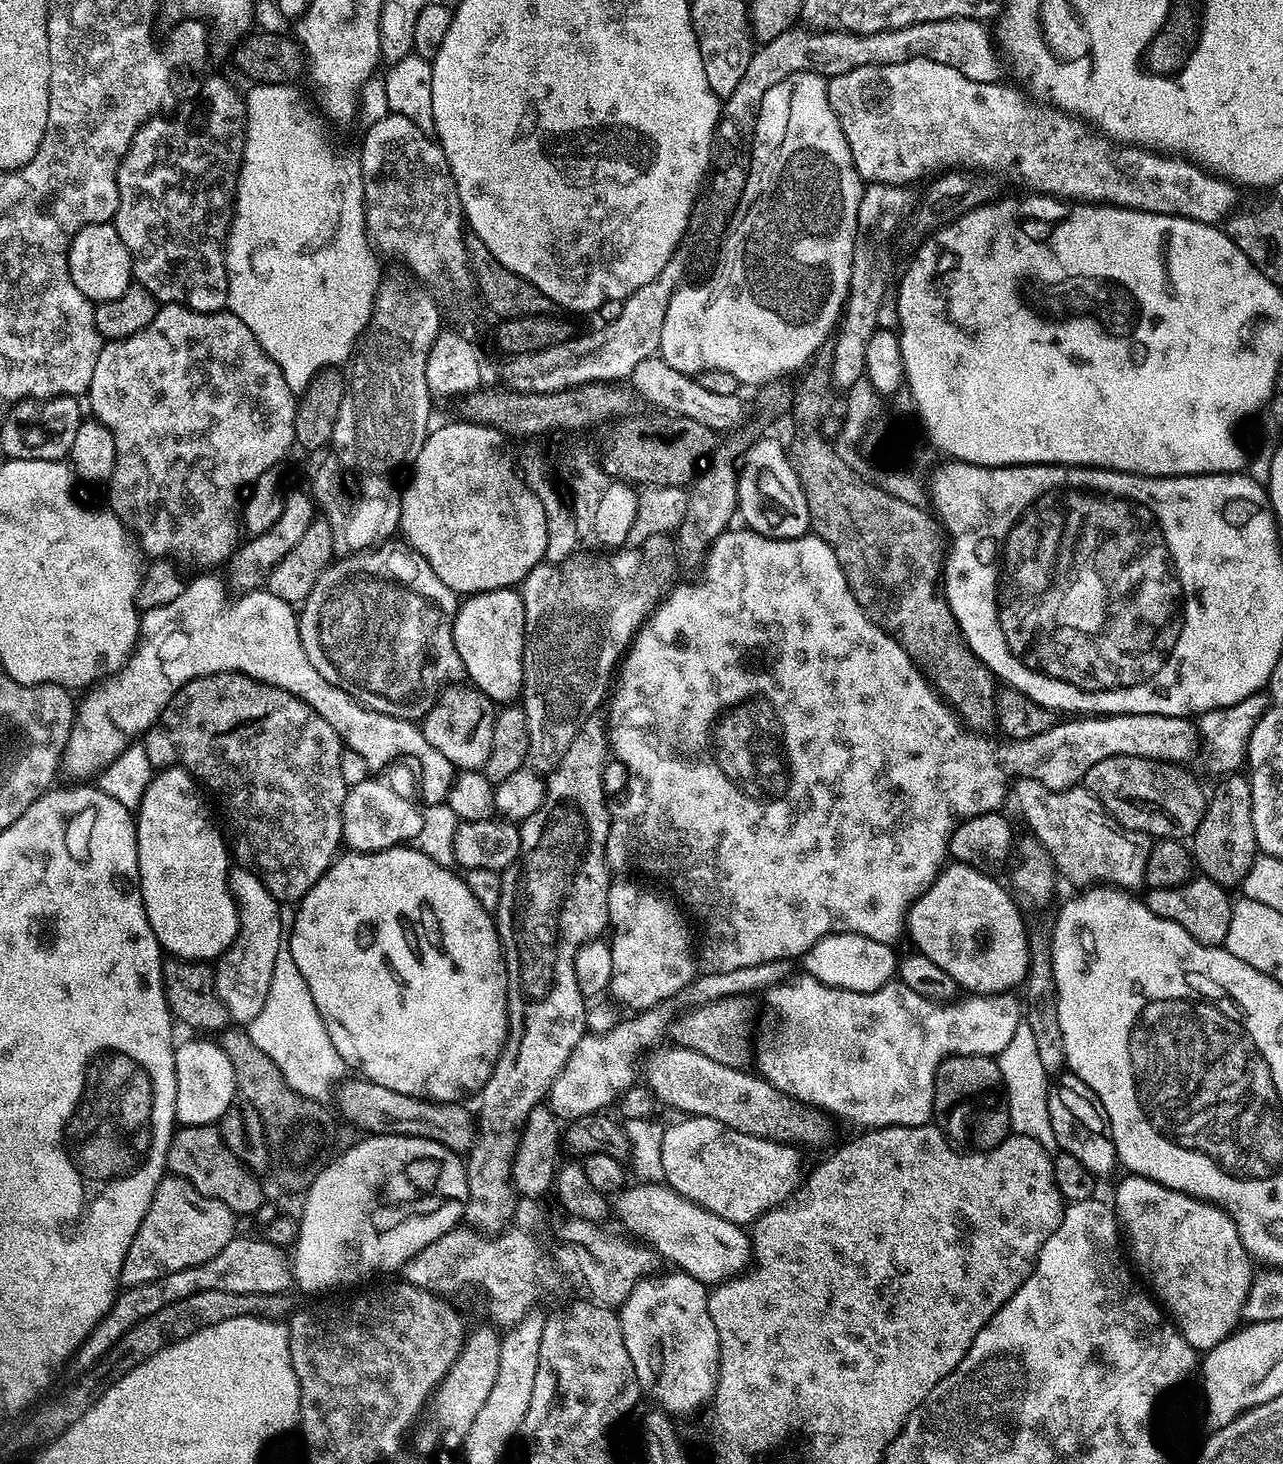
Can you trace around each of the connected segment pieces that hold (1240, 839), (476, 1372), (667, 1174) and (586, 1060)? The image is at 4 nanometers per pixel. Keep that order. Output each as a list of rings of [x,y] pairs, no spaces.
[[[1231,773],[1230,777],[1224,779],[1209,795],[1207,814],[1209,816],[1207,824],[1204,829],[1200,831],[1200,835],[1190,844],[1190,855],[1194,862],[1194,870],[1196,877],[1213,880],[1215,884],[1224,885],[1225,889],[1235,889],[1241,881],[1246,878],[1252,869],[1258,863],[1258,841],[1256,838],[1256,831],[1252,828],[1252,814],[1253,814],[1253,798],[1255,791],[1251,781],[1242,777],[1241,773]]]
[[[488,1328],[467,1333],[458,1358],[453,1362],[452,1368],[446,1373],[444,1379],[436,1385],[430,1400],[430,1406],[434,1410],[432,1420],[435,1427],[446,1432],[450,1444],[464,1437],[470,1430],[470,1426],[474,1426],[474,1418],[478,1418],[478,1410],[482,1410],[482,1402],[486,1402],[486,1397],[490,1395],[490,1389],[494,1386],[494,1378],[498,1378],[501,1337],[495,1336],[491,1332],[493,1329]]]
[[[688,1116],[664,1129],[664,1180],[679,1196],[718,1214],[718,1218],[751,1226],[760,1215],[797,1191],[802,1172],[800,1176],[800,1160],[792,1148],[784,1142],[742,1134],[714,1118]]]
[[[665,1002],[637,1011],[627,1020],[621,1019],[618,1024],[604,1034],[586,1034],[574,1046],[566,1066],[554,1078],[546,1097],[546,1106],[561,1122],[573,1122],[586,1115],[603,1113],[607,1104],[615,1105],[618,1097],[633,1087],[638,1072],[632,1067],[637,1067],[638,1059],[643,1050],[659,1045],[665,1039],[668,1025],[672,1021],[674,1009],[671,1003]]]

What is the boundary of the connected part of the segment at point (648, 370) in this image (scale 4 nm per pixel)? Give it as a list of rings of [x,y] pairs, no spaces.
[[[660,356],[644,357],[632,368],[630,373],[630,384],[634,392],[644,401],[649,400],[650,403],[664,408],[670,412],[669,415],[684,419],[686,417],[695,419],[697,422],[701,422],[706,426],[710,432],[717,432],[722,430],[725,426],[730,426],[734,422],[738,422],[738,418],[741,417],[742,400],[739,393],[734,395],[721,395],[715,392],[706,390],[698,382],[696,378],[691,378],[689,373],[684,373],[673,364],[669,364],[667,359]]]

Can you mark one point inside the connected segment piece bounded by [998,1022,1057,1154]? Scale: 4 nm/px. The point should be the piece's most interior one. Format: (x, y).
(1025, 1083)

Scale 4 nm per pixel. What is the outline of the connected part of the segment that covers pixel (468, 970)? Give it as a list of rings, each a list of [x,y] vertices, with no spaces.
[[[405,850],[380,859],[364,858],[348,863],[352,864],[345,868],[337,867],[323,878],[318,878],[318,882],[314,882],[311,890],[299,900],[295,909],[296,921],[292,926],[290,924],[290,935],[286,940],[286,951],[294,958],[294,966],[302,970],[306,986],[310,986],[314,1006],[318,1006],[318,1014],[322,1014],[330,1042],[334,1042],[334,1050],[338,1050],[349,1069],[357,1068],[363,1079],[386,1086],[386,1090],[398,1090],[398,1094],[460,1102],[471,1092],[472,1095],[479,1093],[490,1078],[504,1048],[504,1039],[508,1037],[508,967],[493,913],[486,911],[482,902],[470,894],[470,886],[466,886],[459,867],[440,865],[420,851]]]

